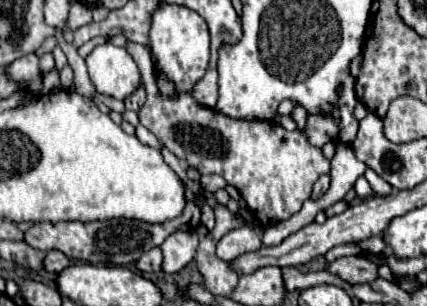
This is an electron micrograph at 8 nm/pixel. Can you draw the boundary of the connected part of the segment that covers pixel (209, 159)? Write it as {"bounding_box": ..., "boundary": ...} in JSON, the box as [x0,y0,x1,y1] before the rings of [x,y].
{"bounding_box":[125,41,329,225],"boundary":[[[127,41],[125,49],[135,59],[147,91],[147,101],[139,111],[141,125],[145,125],[165,147],[169,147],[175,157],[187,161],[189,167],[195,167],[199,173],[221,175],[245,197],[247,207],[261,225],[275,225],[297,213],[303,201],[309,199],[313,183],[321,175],[329,173],[329,161],[323,157],[321,149],[309,145],[305,135],[297,129],[287,131],[275,121],[229,119],[219,111],[203,109],[185,93],[177,99],[161,97],[147,47]]]}

